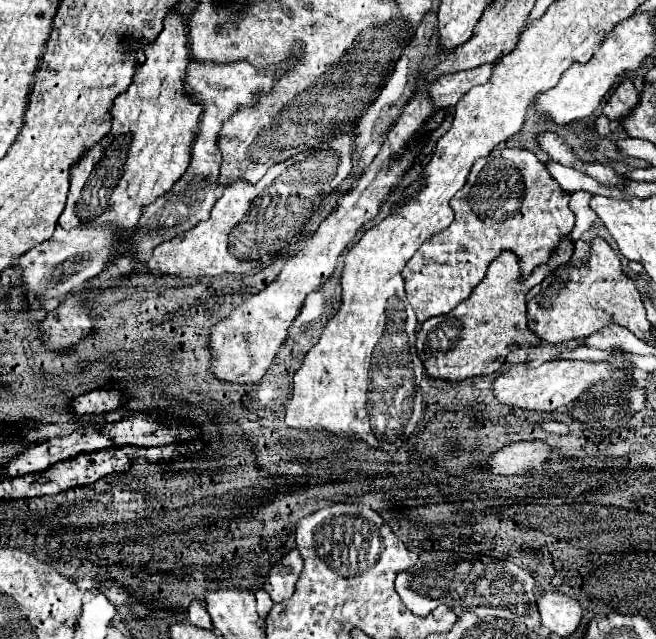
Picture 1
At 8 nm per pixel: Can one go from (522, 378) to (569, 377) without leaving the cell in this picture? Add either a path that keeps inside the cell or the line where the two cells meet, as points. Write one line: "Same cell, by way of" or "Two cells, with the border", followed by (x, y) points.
Same cell, by way of (546, 385)

